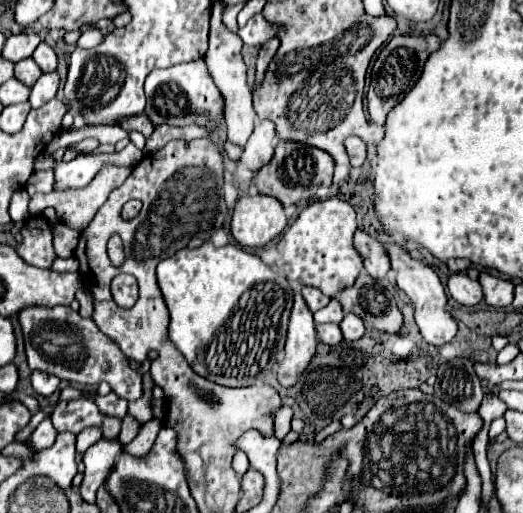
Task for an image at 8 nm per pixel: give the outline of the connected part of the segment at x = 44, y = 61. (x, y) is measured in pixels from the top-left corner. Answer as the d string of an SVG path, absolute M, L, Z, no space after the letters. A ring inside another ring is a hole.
M41 42L37 46L37 50L33 52L33 60L37 62L37 66L43 70L43 72L55 72L57 68L57 56L53 52L53 48L45 42Z

